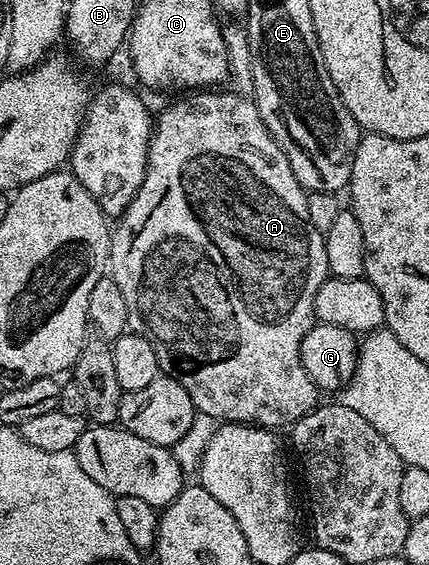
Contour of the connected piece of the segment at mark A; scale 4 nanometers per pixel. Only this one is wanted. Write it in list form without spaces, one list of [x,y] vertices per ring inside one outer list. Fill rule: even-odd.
[[[201,88],[195,92],[185,93],[177,102],[165,108],[154,122],[152,139],[148,145],[148,167],[146,176],[130,204],[119,215],[117,224],[111,231],[112,249],[110,251],[110,277],[126,299],[126,316],[128,330],[134,334],[142,334],[154,348],[154,356],[158,356],[161,375],[176,378],[186,392],[190,392],[190,400],[194,400],[197,411],[203,417],[211,418],[220,424],[255,424],[261,428],[291,427],[292,423],[306,416],[318,405],[318,391],[314,380],[306,376],[306,368],[302,368],[302,340],[306,332],[316,325],[316,309],[314,296],[318,296],[318,288],[330,276],[326,264],[326,248],[324,236],[310,222],[307,212],[308,194],[304,186],[294,176],[294,168],[290,168],[290,160],[286,160],[286,152],[278,148],[278,144],[270,136],[262,116],[258,112],[251,97],[231,94],[224,88]]]

